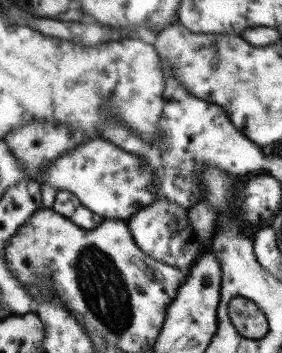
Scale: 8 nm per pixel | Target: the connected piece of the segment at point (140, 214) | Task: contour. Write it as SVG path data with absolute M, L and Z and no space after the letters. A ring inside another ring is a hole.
M157 199L151 205L138 210L126 223L131 230L135 244L145 254L159 262L182 270L182 274L189 274L190 267L199 257L199 252L196 251L196 245L191 239L188 209L169 199Z

